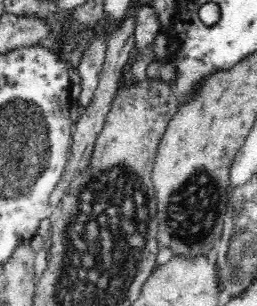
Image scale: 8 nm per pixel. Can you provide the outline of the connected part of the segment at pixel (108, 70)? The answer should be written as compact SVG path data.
M128 16L128 18L122 22L121 26L115 28L106 39L105 56L103 56L103 66L97 80L97 86L95 87L93 98L91 99L89 106L82 112L79 120L73 124L72 145L69 158L64 173L62 174L62 178L57 183L56 189L53 190L51 198L49 198L52 206L57 204L58 199L61 198L61 194L63 194L66 187L69 186L69 180L72 178L73 174L79 170L83 170L83 168L87 166L94 142L99 132L101 132L106 115L111 113L112 102L121 85L122 73L124 72L124 67L129 54L135 47L133 21L131 21L130 16Z

